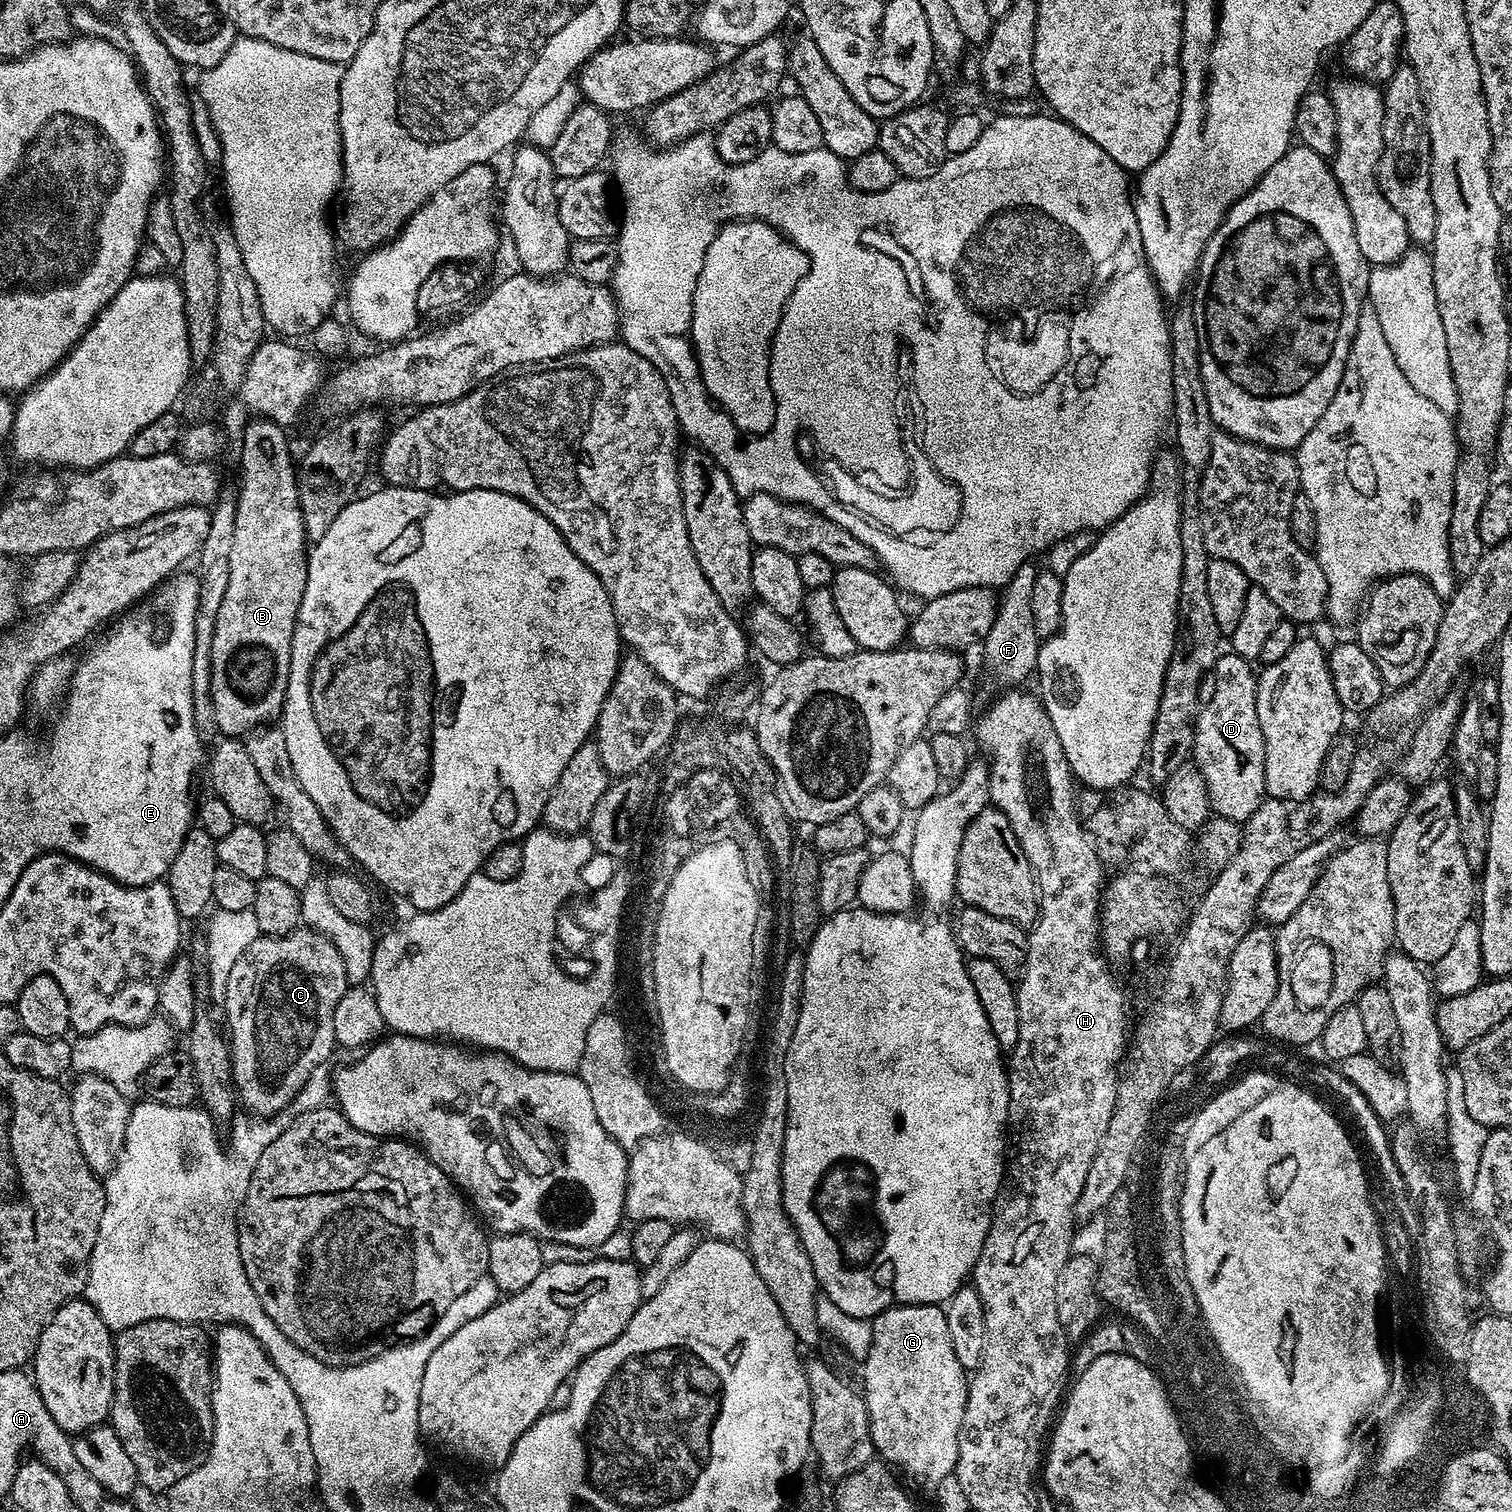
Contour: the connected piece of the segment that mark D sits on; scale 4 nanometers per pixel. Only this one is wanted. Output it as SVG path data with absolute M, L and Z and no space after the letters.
M1225 651L1219 658L1216 659L1216 666L1214 669L1214 677L1216 681L1212 684L1212 697L1203 701L1202 707L1196 713L1196 733L1194 734L1194 742L1192 743L1192 754L1190 757L1191 763L1194 765L1196 771L1200 772L1204 780L1204 785L1208 791L1208 800L1212 804L1213 813L1221 820L1232 820L1238 825L1243 825L1245 820L1250 818L1250 814L1254 814L1254 810L1258 810L1258 806L1264 803L1266 793L1264 791L1264 739L1262 738L1262 726L1258 726L1258 706L1256 705L1256 681L1258 679L1258 672L1249 661L1237 656L1235 652Z

